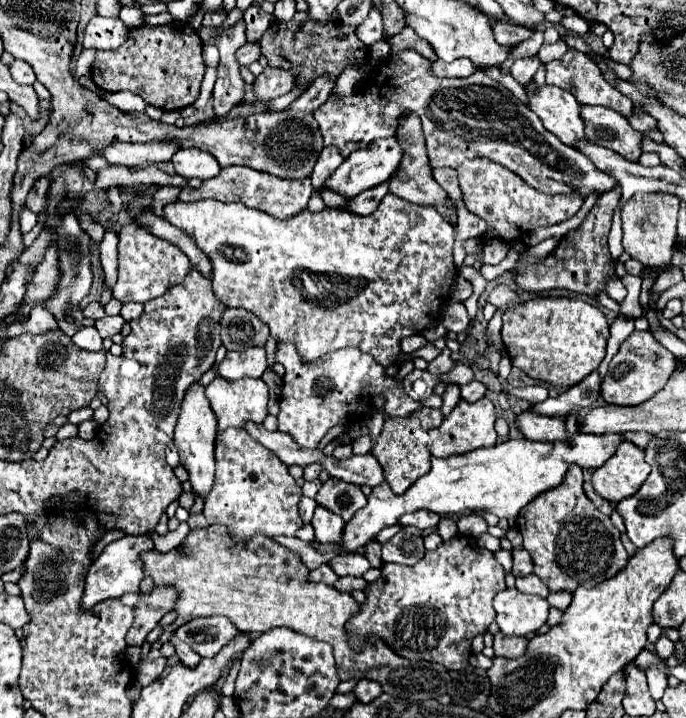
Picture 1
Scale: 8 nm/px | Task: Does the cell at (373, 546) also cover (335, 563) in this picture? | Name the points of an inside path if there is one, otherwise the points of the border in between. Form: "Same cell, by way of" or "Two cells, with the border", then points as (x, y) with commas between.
Two cells, with the border (363, 554), (369, 560), (371, 567)

